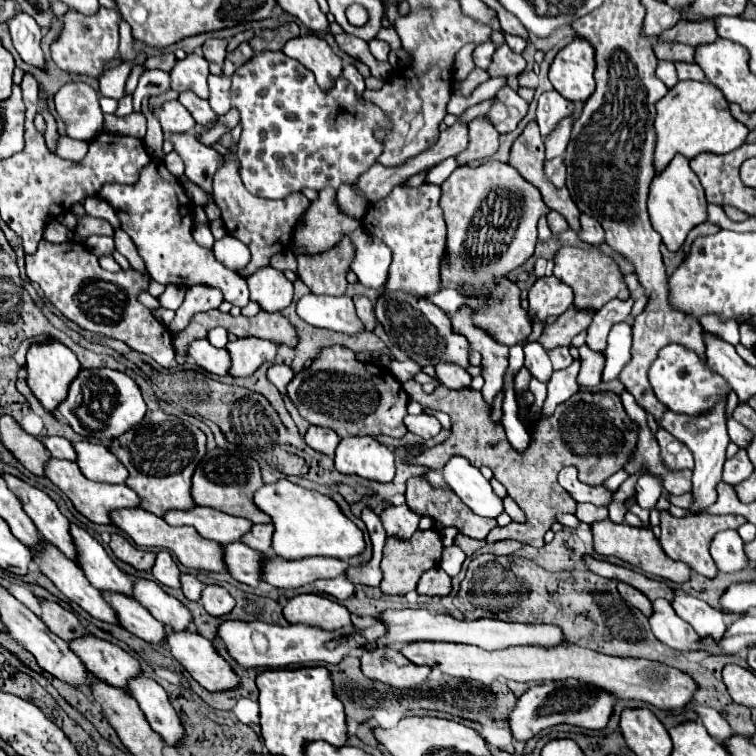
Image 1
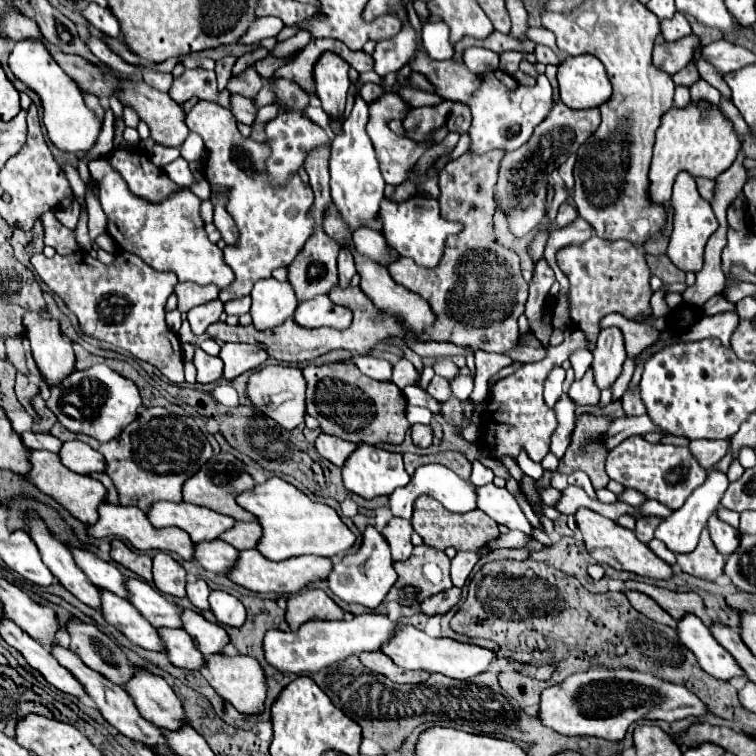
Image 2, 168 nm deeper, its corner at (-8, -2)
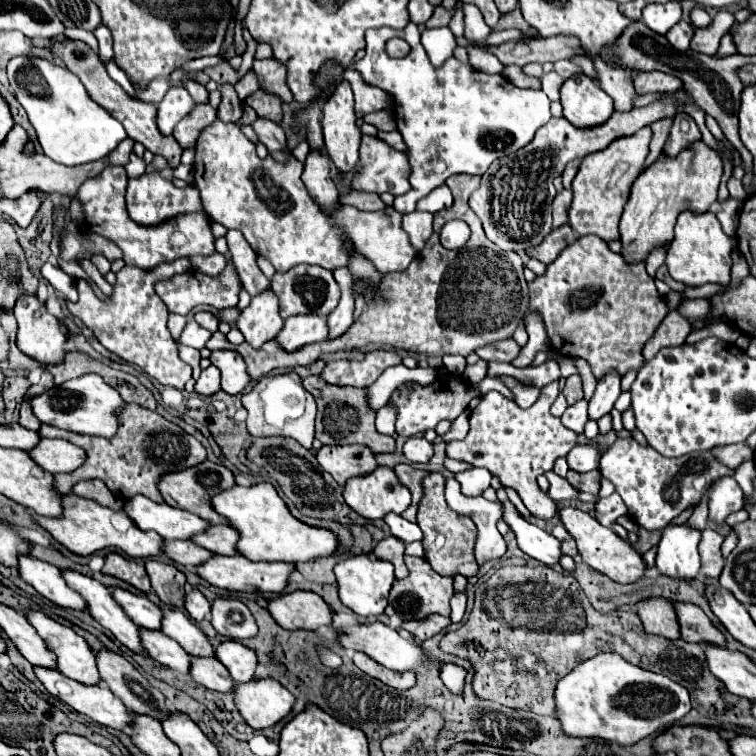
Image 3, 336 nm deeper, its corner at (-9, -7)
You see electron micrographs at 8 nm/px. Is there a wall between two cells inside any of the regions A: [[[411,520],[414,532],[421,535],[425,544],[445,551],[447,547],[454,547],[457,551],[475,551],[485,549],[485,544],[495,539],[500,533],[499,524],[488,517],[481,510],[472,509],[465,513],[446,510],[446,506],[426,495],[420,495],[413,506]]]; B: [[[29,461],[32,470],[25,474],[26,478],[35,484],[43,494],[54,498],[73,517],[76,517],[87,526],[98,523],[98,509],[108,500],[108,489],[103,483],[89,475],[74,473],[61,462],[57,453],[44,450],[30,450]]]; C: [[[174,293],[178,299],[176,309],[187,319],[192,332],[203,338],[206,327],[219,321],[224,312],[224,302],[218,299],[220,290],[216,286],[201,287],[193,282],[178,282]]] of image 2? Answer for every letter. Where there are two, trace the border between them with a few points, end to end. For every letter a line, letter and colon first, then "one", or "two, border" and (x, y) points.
A: one
B: one
C: two, border (217, 299), (212, 298), (207, 302), (193, 306), (184, 316)

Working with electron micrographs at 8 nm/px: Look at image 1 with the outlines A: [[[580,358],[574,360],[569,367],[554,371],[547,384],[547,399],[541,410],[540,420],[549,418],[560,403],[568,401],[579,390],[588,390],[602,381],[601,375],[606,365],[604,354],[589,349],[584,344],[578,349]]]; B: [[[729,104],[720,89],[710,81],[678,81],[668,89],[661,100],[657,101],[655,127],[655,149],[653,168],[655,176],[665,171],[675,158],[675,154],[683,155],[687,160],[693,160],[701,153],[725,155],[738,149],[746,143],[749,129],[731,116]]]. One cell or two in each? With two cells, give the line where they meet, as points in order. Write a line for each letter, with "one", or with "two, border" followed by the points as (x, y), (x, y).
A: two, border (579, 359), (576, 383), (580, 389)
B: one

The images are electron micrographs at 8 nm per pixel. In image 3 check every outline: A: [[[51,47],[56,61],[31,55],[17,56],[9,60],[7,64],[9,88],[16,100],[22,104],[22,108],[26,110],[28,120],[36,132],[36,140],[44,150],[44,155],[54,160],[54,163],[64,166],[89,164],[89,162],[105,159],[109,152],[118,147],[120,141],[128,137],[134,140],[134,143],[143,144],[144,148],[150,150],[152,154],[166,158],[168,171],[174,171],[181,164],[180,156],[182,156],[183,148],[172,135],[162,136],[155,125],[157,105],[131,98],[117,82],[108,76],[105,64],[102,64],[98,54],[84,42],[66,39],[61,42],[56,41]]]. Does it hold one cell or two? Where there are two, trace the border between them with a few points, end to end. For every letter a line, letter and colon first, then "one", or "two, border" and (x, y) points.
A: two, border (56, 61), (63, 64), (80, 80), (89, 96), (123, 127), (127, 136)

